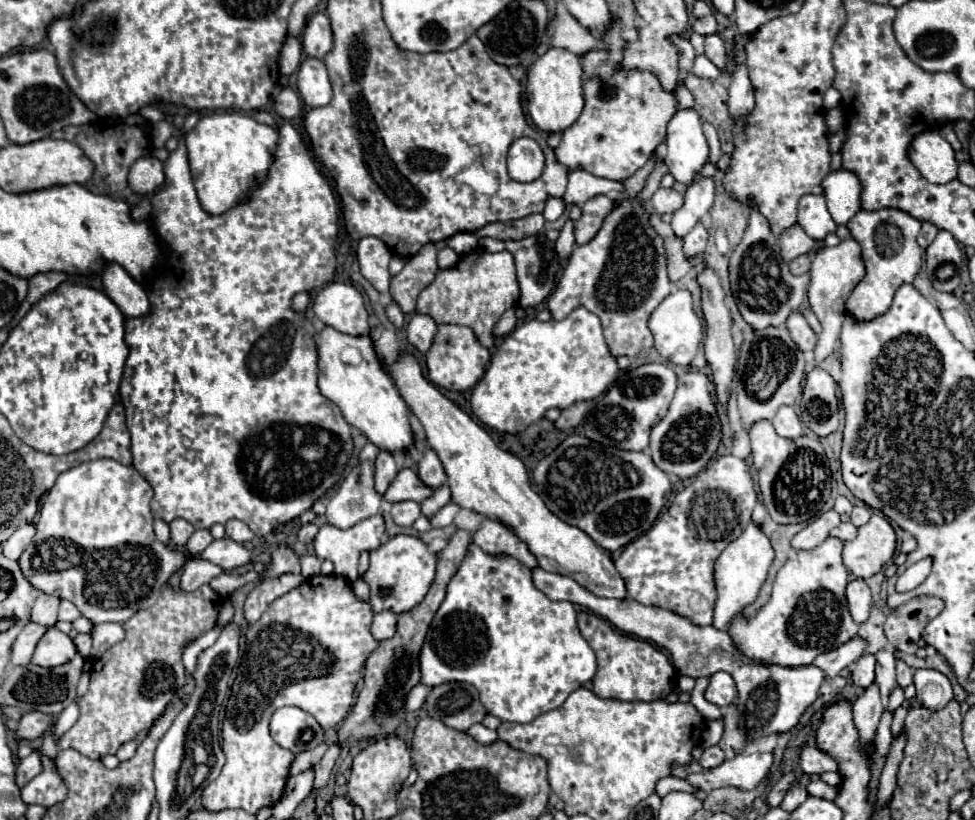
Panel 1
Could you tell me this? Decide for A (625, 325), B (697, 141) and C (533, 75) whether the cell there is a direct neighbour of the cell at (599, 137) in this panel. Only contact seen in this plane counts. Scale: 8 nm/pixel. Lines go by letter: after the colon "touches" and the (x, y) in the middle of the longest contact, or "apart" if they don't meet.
A: touches (638, 169)
B: touches (668, 123)
C: touches (582, 96)

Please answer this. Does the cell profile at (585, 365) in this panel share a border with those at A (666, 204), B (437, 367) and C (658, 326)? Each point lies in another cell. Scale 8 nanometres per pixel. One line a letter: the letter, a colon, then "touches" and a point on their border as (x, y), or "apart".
A: apart
B: touches (485, 369)
C: apart

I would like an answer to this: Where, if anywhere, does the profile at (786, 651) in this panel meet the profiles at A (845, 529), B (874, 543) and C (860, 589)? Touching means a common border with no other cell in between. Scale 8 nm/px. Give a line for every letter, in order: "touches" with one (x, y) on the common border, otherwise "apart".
A: touches (837, 538)
B: touches (843, 562)
C: touches (846, 603)

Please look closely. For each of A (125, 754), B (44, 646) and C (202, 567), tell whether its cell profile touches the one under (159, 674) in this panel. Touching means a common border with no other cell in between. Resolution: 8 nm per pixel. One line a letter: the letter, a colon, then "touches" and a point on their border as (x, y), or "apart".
A: touches (128, 742)
B: apart
C: touches (193, 590)

